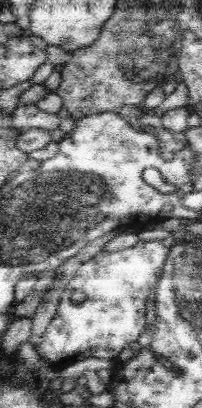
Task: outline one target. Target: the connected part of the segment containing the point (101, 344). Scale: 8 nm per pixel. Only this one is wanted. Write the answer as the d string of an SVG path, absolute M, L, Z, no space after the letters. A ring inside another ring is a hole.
M140 241L135 247L129 247L129 249L111 251L111 253L101 251L90 261L82 263L63 289L64 294L60 296L55 317L51 320L43 336L43 342L36 348L39 360L47 361L58 369L89 357L114 362L127 344L141 341L140 333L143 327L143 313L146 310L144 307L147 303L147 296L149 296L159 267L165 263L169 252L170 248L165 247L161 241ZM75 293L84 293L85 301L73 303L71 297Z

